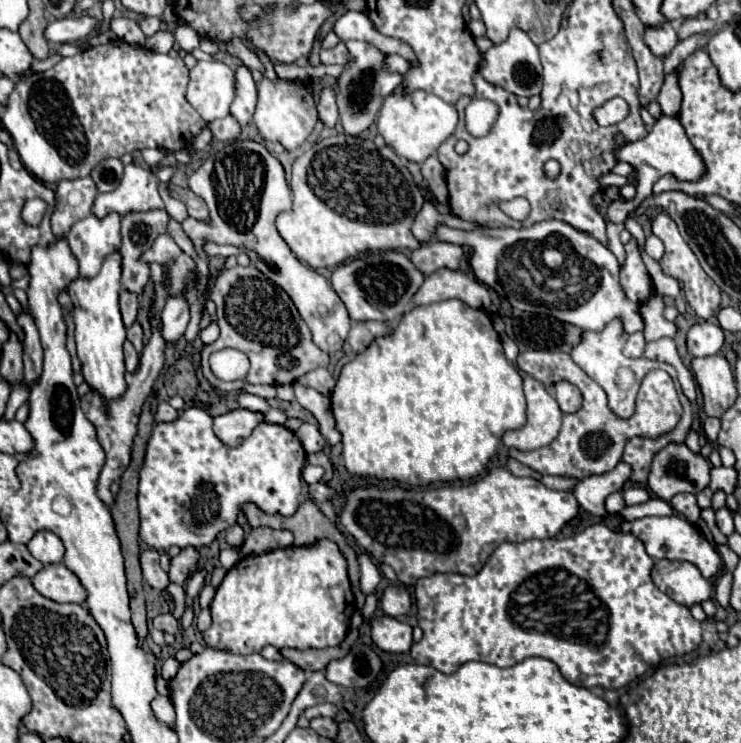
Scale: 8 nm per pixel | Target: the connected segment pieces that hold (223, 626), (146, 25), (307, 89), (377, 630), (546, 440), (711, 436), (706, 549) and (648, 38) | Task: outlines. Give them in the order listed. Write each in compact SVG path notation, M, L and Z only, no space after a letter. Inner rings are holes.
M321 540L321 544L313 544L313 548L289 546L283 550L253 554L235 564L219 584L211 602L213 624L209 630L203 632L203 640L207 646L227 650L233 654L253 654L267 644L275 648L295 650L337 646L345 638L345 610L349 624L351 604L353 594L347 578L347 564L337 544L333 544L331 540Z
M139 18L137 22L139 22L139 26L141 26L141 30L143 30L143 34L147 38L151 38L153 34L157 34L159 26L161 26L161 22L157 18Z
M263 78L263 82L259 84L257 90L259 90L259 100L257 100L257 108L253 114L253 122L259 130L259 134L263 136L263 140L279 142L289 152L299 148L309 138L309 134L313 132L315 122L319 118L313 96L311 96L311 86L303 84L301 80L271 82L271 80Z
M375 616L371 620L371 638L385 652L409 652L413 644L411 626L391 616Z
M523 376L523 390L527 398L527 424L521 430L503 434L503 444L517 450L537 450L551 444L561 428L563 412L547 388L533 376Z
M707 418L703 422L703 430L704 434L711 442L711 444L715 444L715 438L717 438L717 432L720 431L721 422L719 418Z
M645 516L641 520L625 522L621 526L621 532L635 534L645 544L645 552L651 558L655 558L655 560L659 560L659 558L667 558L667 560L687 560L687 562L695 564L705 578L711 578L719 570L719 566L721 566L721 556L719 556L717 548L711 542L707 542L703 538L703 534L693 524L689 524L685 518L679 518L679 516L667 516L667 518L661 518L661 516Z
M661 24L661 28L645 28L645 44L659 58L669 56L669 52L677 46L679 38L671 24Z

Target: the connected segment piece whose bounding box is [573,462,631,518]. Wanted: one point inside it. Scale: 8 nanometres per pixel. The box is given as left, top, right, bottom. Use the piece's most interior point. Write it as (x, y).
(590, 493)

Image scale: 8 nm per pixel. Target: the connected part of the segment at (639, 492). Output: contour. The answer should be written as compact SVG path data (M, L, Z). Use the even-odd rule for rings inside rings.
M625 488L623 490L623 498L625 498L625 504L627 506L633 506L633 504L643 504L643 502L647 502L651 496L647 494L647 490L645 488Z

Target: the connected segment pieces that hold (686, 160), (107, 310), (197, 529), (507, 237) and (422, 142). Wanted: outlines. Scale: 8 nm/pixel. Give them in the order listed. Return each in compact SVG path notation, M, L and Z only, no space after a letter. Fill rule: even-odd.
M661 116L657 120L657 124L649 130L649 134L639 140L639 142L631 142L631 144L623 144L617 152L617 158L621 162L629 162L635 166L637 170L637 196L633 200L625 200L625 202L613 202L607 208L607 218L611 222L623 222L627 218L627 214L637 208L649 194L653 184L665 176L665 174L673 174L677 180L687 180L687 182L697 182L703 174L705 174L705 162L701 158L701 154L693 148L693 144L689 142L679 118L669 118L669 116Z
M113 252L107 256L99 274L91 280L73 280L69 286L69 296L73 300L73 320L75 320L75 340L77 340L77 356L81 360L81 372L87 386L101 394L105 402L113 398L121 398L127 390L125 384L125 364L123 364L123 342L127 340L127 332L119 312L119 290L121 290L121 254Z
M189 406L183 414L167 424L157 424L147 444L145 464L139 472L139 516L141 540L165 552L169 546L203 548L215 536L237 522L239 506L245 502L257 504L265 514L293 516L301 502L301 472L305 468L305 450L297 436L279 424L261 422L251 436L237 448L225 448L211 428L213 418L199 406Z
M545 220L545 222L537 222L529 228L519 228L519 230L515 230L515 228L501 228L501 230L499 228L491 228L491 230L479 228L479 230L463 232L463 230L439 226L437 240L453 242L453 244L469 244L473 248L469 264L471 264L475 278L479 282L483 282L485 286L493 288L501 298L507 298L511 302L511 306L517 310L543 314L547 308L547 312L561 322L569 322L583 330L595 330L595 332L603 330L613 318L621 320L623 330L627 334L643 330L643 320L637 312L639 310L637 304L627 300L627 296L619 284L617 258L609 252L609 248L605 248L603 244L593 240L593 236L585 236L585 232L577 232L575 228L569 228L569 224L565 224L563 220ZM531 250L541 252L541 264L533 262Z
M401 86L393 92L393 96L385 98L377 118L379 134L385 138L387 146L393 148L401 158L417 164L435 154L437 148L455 132L455 126L457 126L457 110L453 104L447 104L439 96L421 90L409 96L401 96Z

